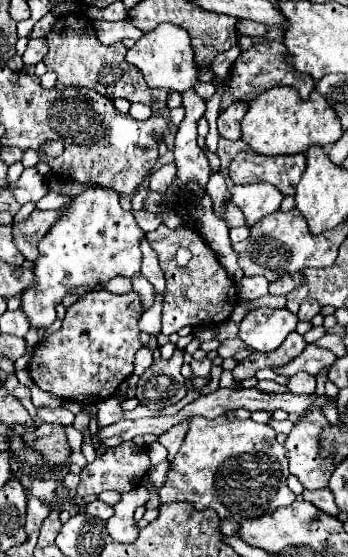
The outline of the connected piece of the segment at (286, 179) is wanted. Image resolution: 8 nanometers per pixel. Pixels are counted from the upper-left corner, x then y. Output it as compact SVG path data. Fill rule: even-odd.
M237 153L229 165L229 177L237 185L271 183L283 195L295 195L295 187L305 169L305 155L265 157L259 153Z

